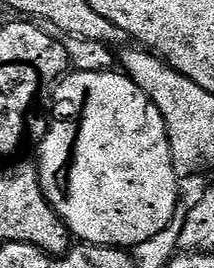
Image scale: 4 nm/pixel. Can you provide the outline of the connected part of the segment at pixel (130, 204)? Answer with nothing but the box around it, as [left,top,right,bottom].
[37,71,181,247]

